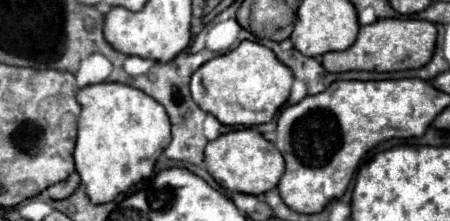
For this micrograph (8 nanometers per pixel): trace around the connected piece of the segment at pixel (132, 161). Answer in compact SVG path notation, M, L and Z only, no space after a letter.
M118 82L86 86L78 90L76 100L82 106L74 150L80 188L88 194L92 204L106 204L154 174L156 160L170 144L170 120L164 106L154 98Z

